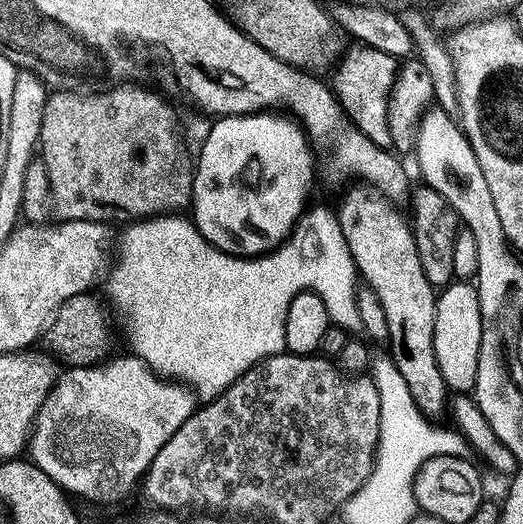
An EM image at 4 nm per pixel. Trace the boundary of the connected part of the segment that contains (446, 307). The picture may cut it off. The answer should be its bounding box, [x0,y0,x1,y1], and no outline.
[435,281,482,393]

